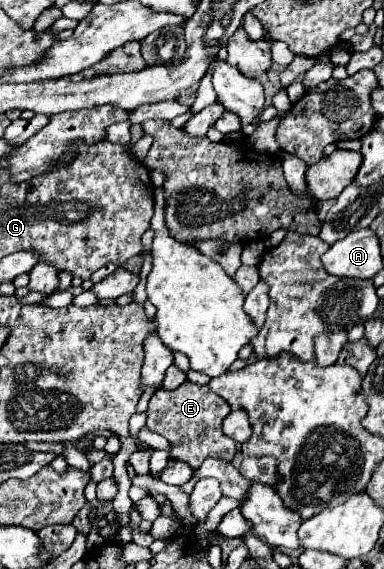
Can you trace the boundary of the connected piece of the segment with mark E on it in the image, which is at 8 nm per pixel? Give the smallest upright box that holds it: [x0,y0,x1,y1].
[146,381,236,471]

